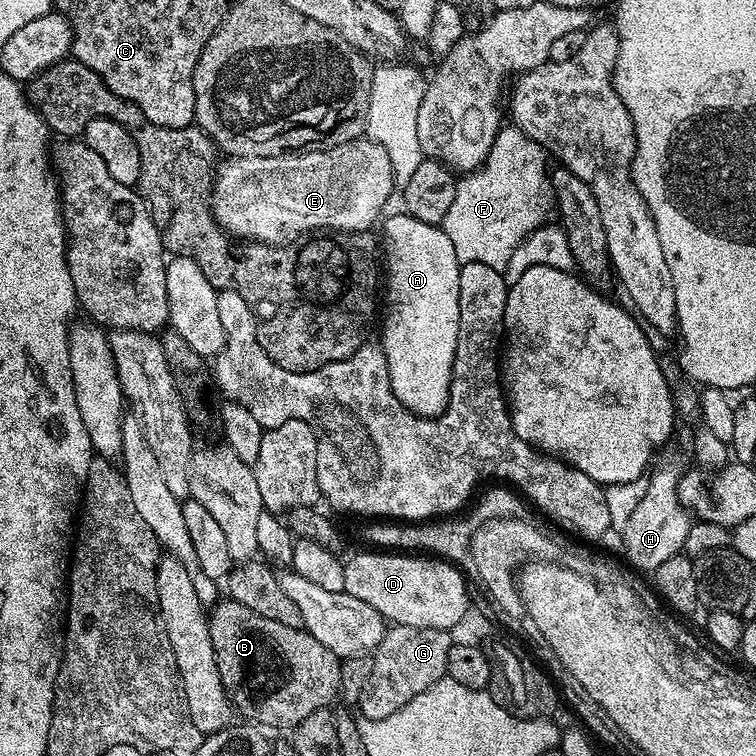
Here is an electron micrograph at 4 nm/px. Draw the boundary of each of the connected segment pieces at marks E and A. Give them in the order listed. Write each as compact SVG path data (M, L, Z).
M380 144L377 148L364 148L364 152L368 152L368 156L364 156L364 160L368 160L368 164L336 164L336 160L340 160L340 156L336 156L336 152L332 152L329 148L301 150L295 154L285 154L282 156L234 156L225 159L225 164L223 161L219 165L218 171L215 173L212 181L212 190L210 193L212 217L216 219L216 223L229 236L241 242L259 242L262 244L278 244L287 241L289 238L296 238L299 232L308 232L311 228L320 228L316 230L331 230L332 232L363 232L371 229L373 227L371 224L376 219L378 219L377 221L381 219L380 211L383 210L384 203L387 202L392 188L394 189L394 181L392 179L390 158L386 158L386 150L382 150Z
M407 214L402 218L383 221L382 260L388 263L388 313L384 316L384 329L380 332L378 343L384 350L390 386L398 402L417 416L439 416L448 405L454 350L458 346L458 274L461 264L443 227L418 222L418 218Z

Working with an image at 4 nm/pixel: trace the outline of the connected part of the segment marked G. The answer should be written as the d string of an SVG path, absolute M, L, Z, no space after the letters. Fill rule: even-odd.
M398 624L385 631L380 645L371 657L372 669L360 692L359 715L365 720L390 718L394 710L402 710L410 698L422 694L446 674L446 654L450 654L453 637L442 628L415 628Z

